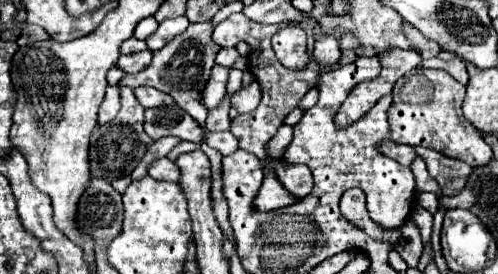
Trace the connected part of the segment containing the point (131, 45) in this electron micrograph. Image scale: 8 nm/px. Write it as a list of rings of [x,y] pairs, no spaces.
[[[129,38],[121,46],[121,54],[135,54],[135,52],[143,52],[143,50],[149,50],[147,42],[145,40],[137,40],[137,38]]]

